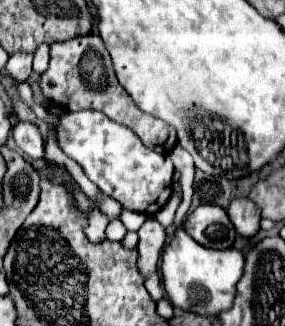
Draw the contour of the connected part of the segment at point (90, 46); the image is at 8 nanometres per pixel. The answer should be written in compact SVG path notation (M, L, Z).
M95 33L75 37L75 39L63 41L63 43L53 43L49 69L41 75L39 87L49 103L55 103L55 105L63 107L65 111L83 111L83 109L103 111L111 121L129 127L143 141L143 145L151 147L155 153L167 155L177 145L173 127L169 127L169 123L165 123L161 119L145 115L133 103L129 93L121 87L121 83L117 81L109 51L105 49L101 37Z

